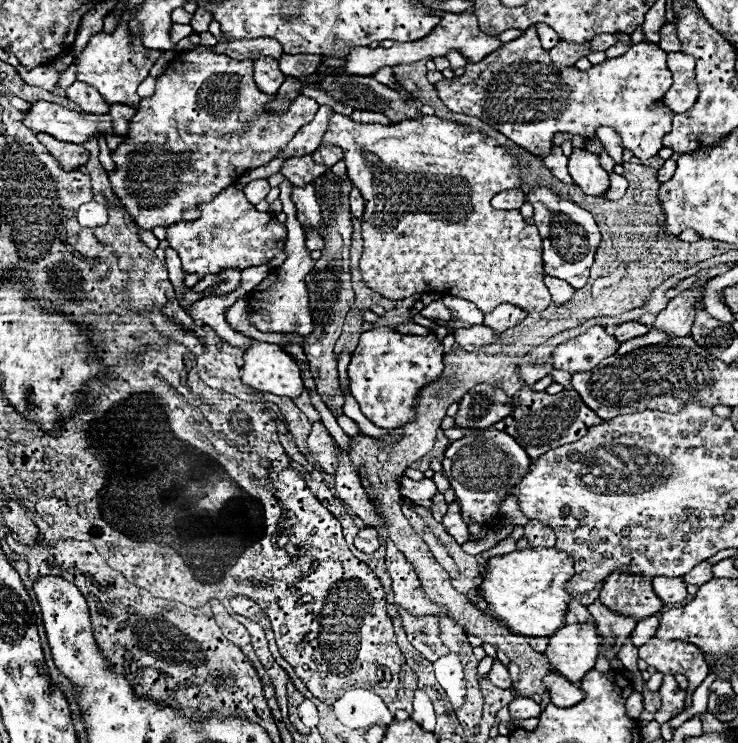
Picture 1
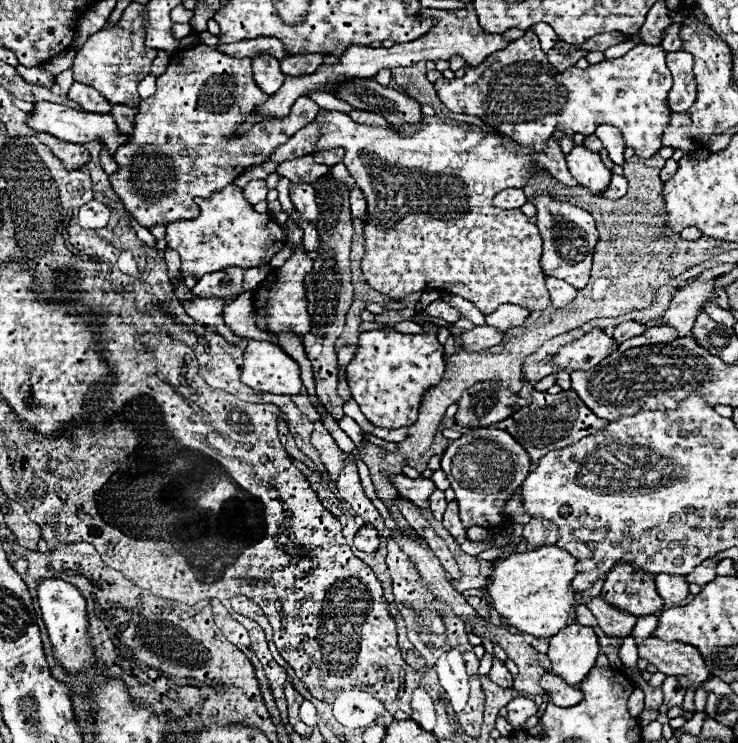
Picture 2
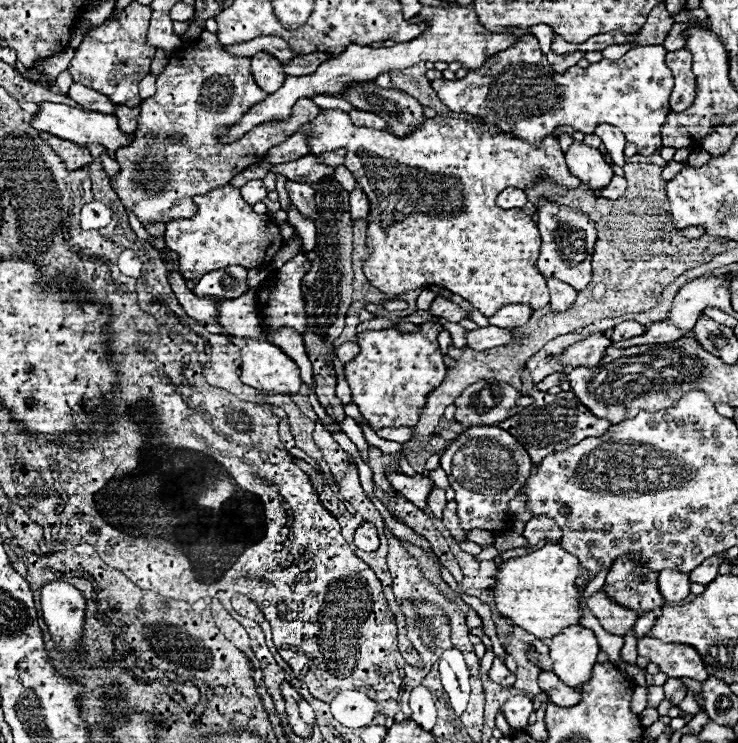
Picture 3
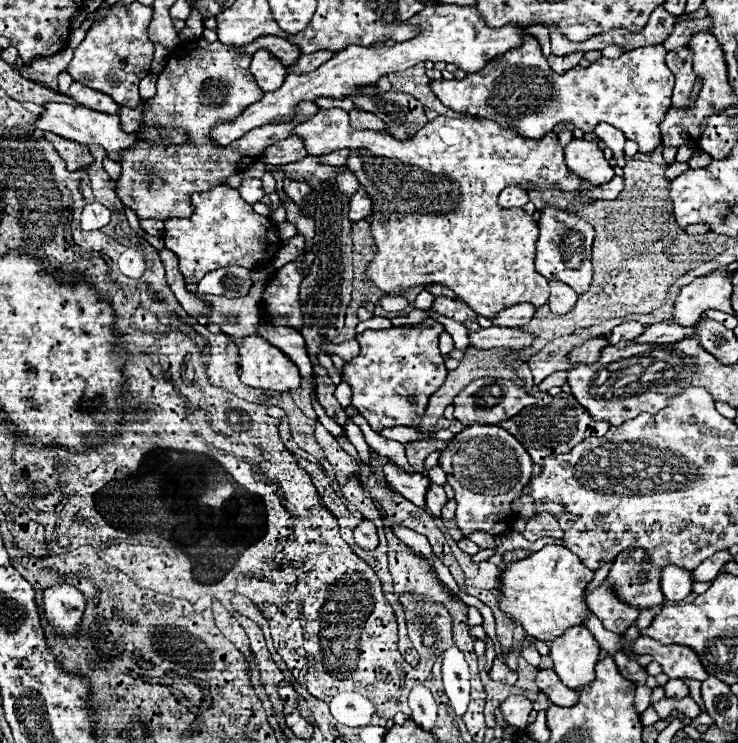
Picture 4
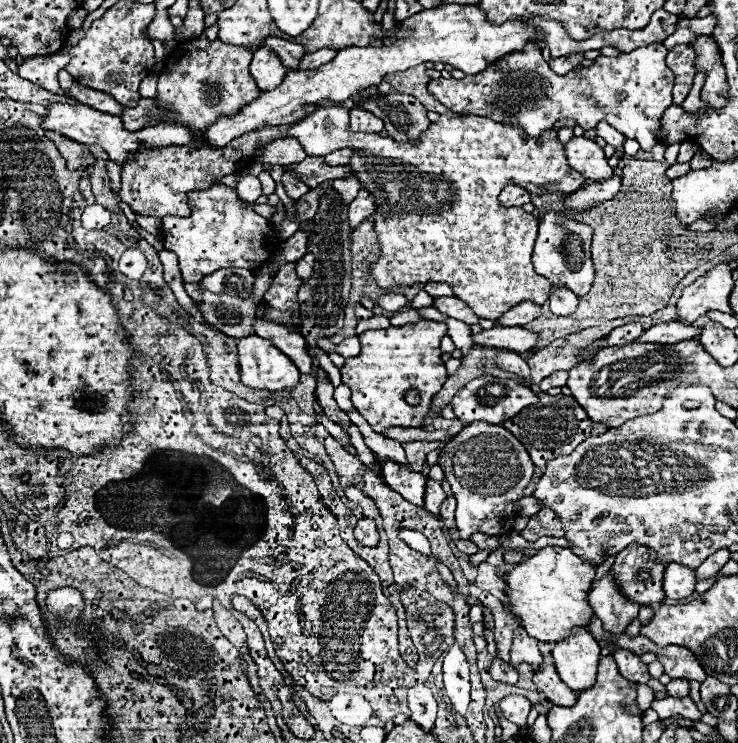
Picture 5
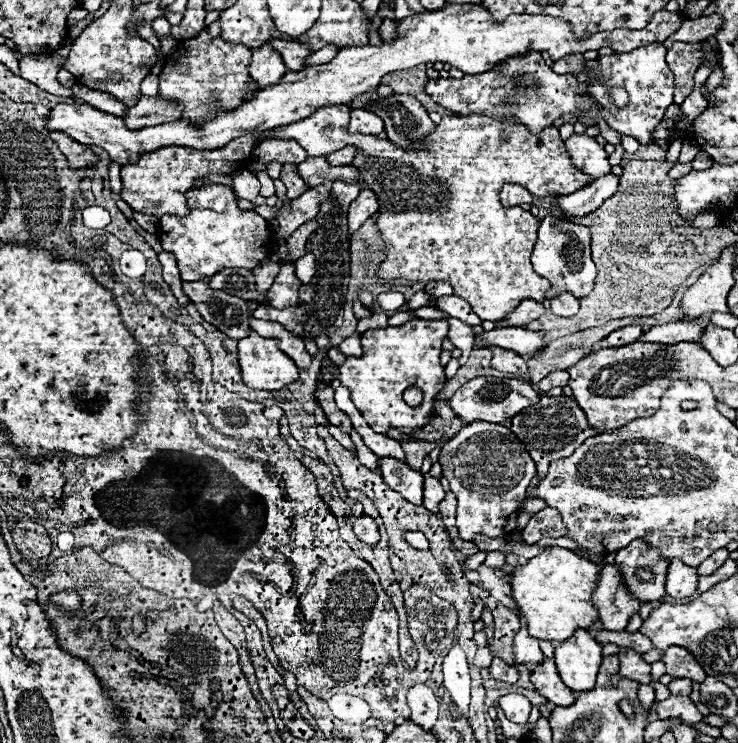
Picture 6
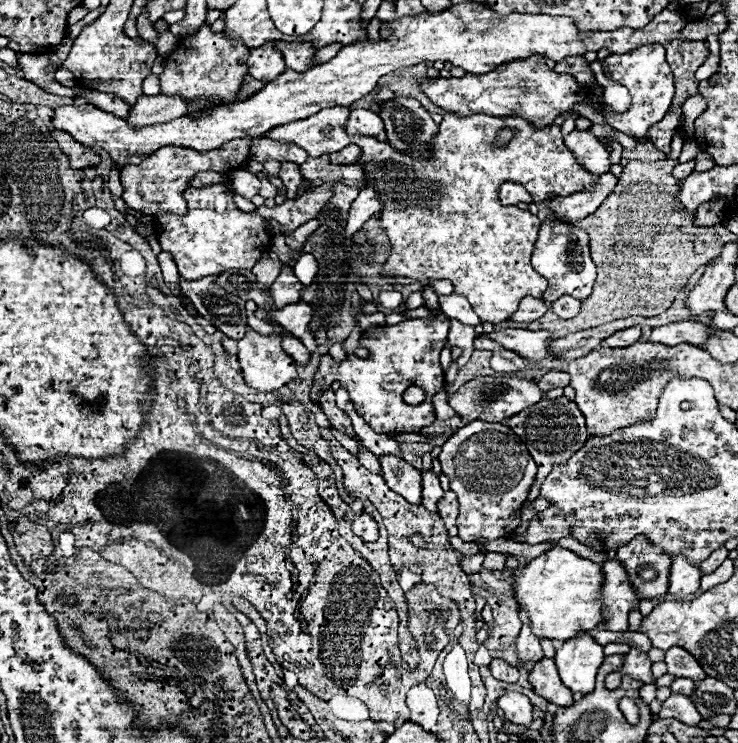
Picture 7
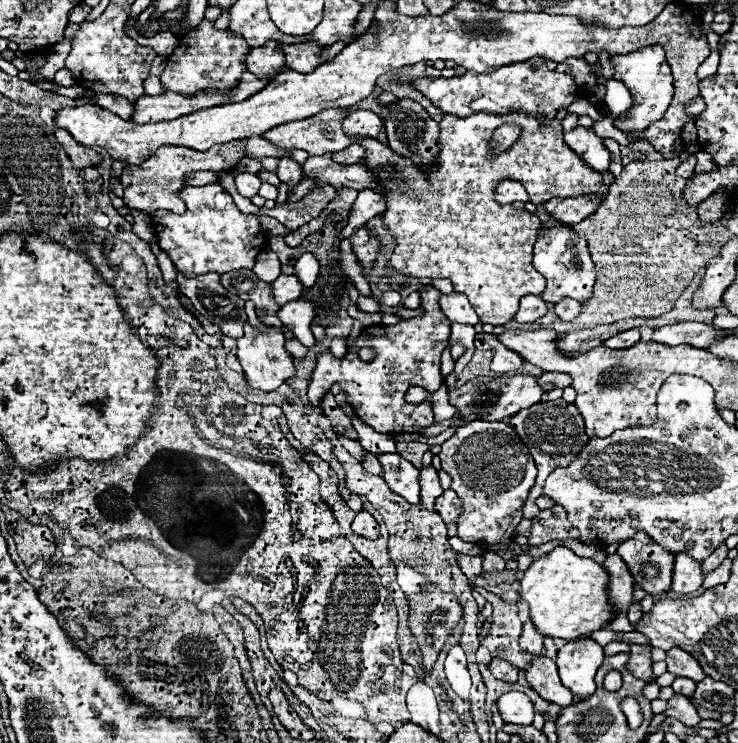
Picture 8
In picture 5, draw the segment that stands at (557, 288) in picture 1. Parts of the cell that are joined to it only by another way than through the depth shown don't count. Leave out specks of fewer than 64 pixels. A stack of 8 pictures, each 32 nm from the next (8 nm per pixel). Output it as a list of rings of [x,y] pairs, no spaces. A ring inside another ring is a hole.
[[[556,286],[556,288],[550,290],[548,302],[550,302],[552,314],[556,314],[556,316],[568,316],[568,314],[572,314],[576,310],[578,296],[572,294],[572,290],[568,290],[564,286]]]

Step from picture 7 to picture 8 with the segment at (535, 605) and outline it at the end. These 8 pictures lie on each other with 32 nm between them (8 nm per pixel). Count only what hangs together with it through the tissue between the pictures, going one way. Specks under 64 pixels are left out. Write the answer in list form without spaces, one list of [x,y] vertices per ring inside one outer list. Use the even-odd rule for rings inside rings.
[[[564,546],[536,558],[530,568],[518,574],[520,600],[528,602],[530,618],[538,634],[548,638],[574,640],[606,626],[612,618],[606,596],[608,574],[590,558],[580,558]]]

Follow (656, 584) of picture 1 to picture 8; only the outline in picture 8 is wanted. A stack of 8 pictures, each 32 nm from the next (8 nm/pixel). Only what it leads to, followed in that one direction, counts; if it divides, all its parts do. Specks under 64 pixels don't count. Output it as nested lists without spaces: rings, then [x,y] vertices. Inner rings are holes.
[[[676,554],[674,570],[672,570],[672,592],[676,594],[692,594],[702,586],[704,572],[700,562],[694,562],[686,554]]]

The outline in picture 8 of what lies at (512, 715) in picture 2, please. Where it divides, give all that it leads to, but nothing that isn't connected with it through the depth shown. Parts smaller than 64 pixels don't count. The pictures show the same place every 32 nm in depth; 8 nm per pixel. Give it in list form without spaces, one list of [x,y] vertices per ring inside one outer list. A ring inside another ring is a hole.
[[[522,692],[502,694],[496,704],[498,704],[498,710],[500,710],[504,722],[530,726],[532,720],[534,720],[534,704]]]

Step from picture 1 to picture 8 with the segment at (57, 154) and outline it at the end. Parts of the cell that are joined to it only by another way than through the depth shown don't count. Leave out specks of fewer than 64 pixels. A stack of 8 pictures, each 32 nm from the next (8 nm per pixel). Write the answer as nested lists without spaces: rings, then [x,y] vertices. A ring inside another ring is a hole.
[[[56,128],[54,136],[56,136],[56,140],[62,144],[62,148],[66,150],[66,154],[70,156],[72,166],[76,166],[78,170],[88,168],[88,166],[98,166],[98,164],[102,162],[102,158],[100,158],[98,152],[94,152],[92,148],[80,146],[80,144],[78,144],[78,142],[76,142],[76,140],[66,132],[66,130]]]

